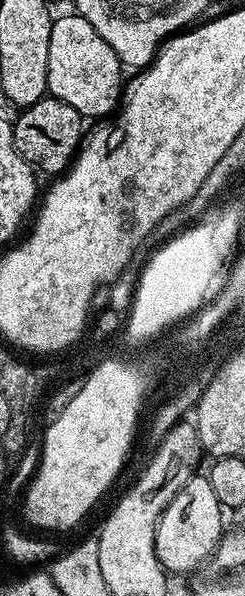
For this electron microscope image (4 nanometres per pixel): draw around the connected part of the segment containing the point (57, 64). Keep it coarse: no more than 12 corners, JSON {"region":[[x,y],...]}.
{"region":[[58,16],[48,92],[83,118],[119,107],[124,65],[83,16]]}

